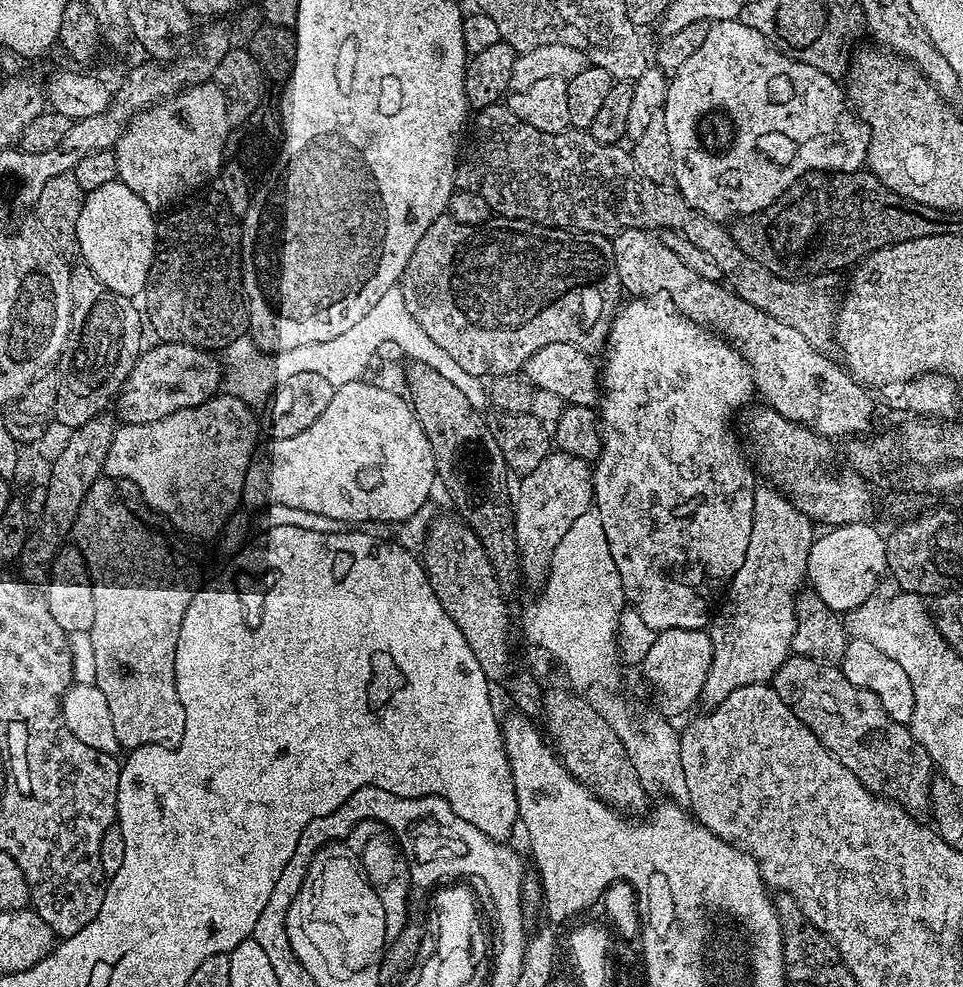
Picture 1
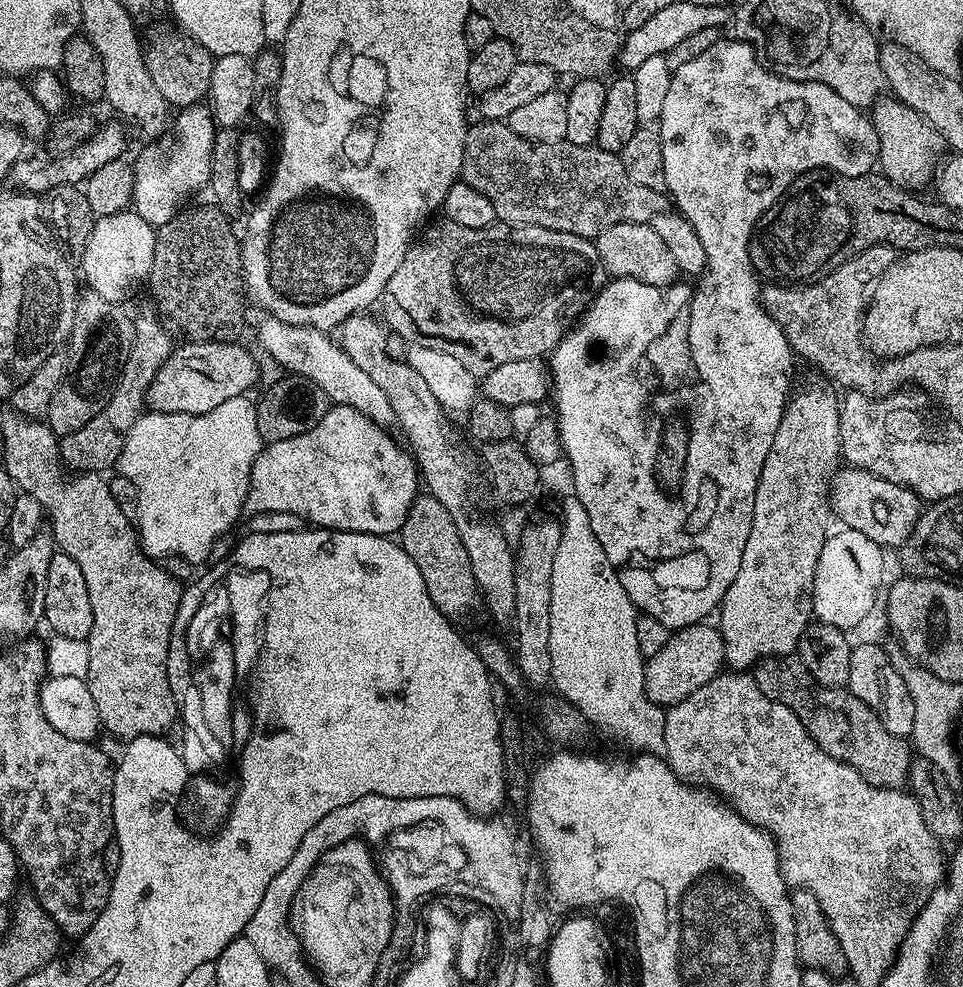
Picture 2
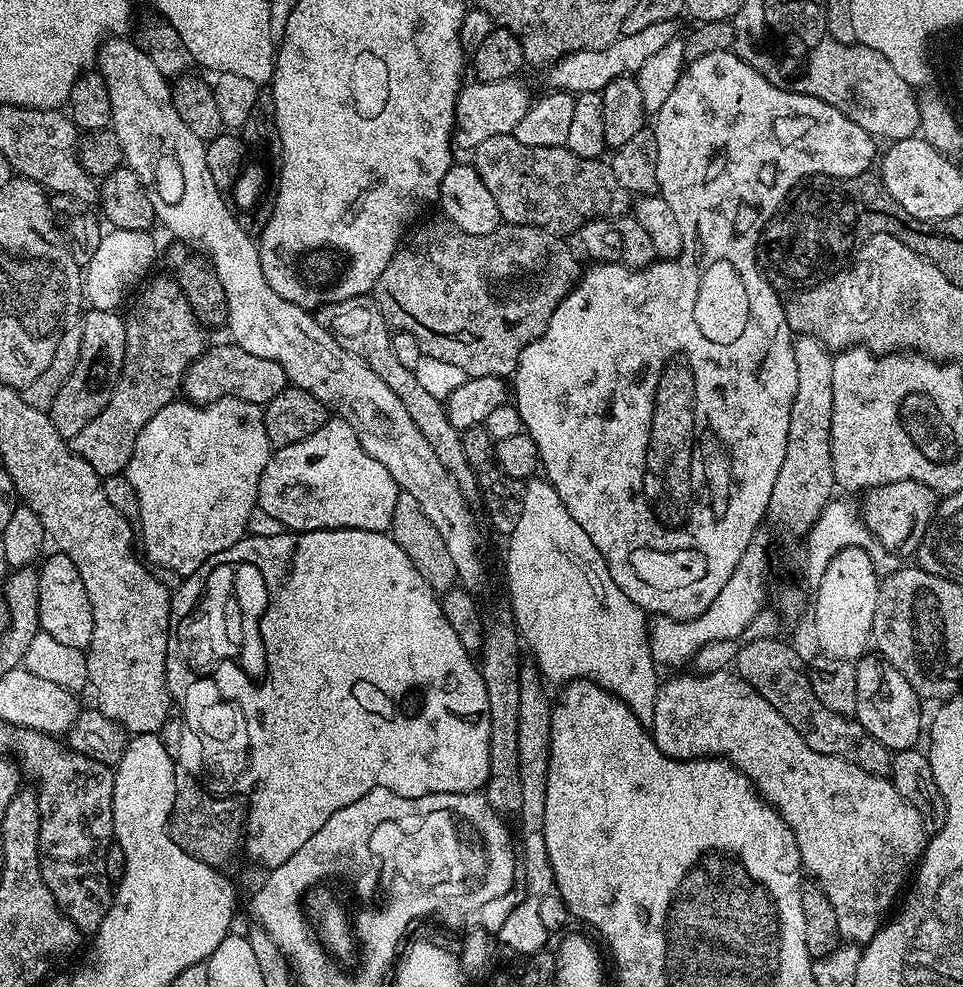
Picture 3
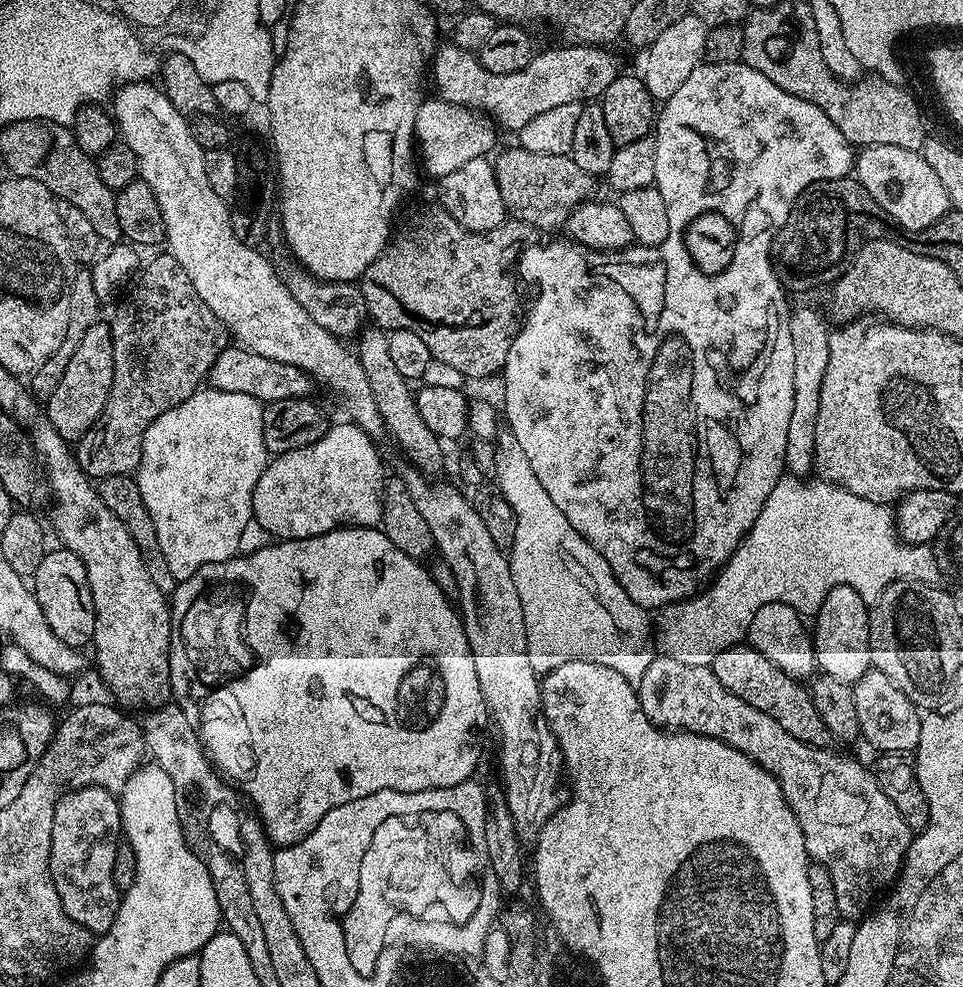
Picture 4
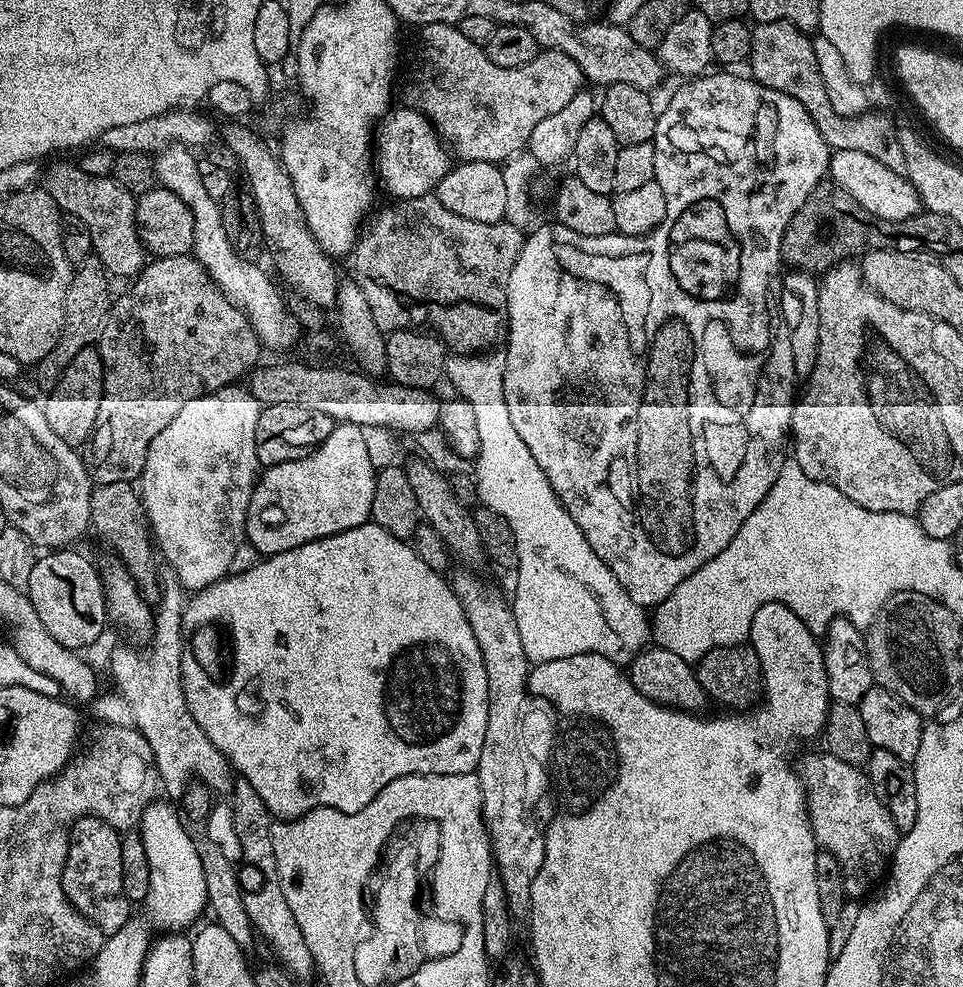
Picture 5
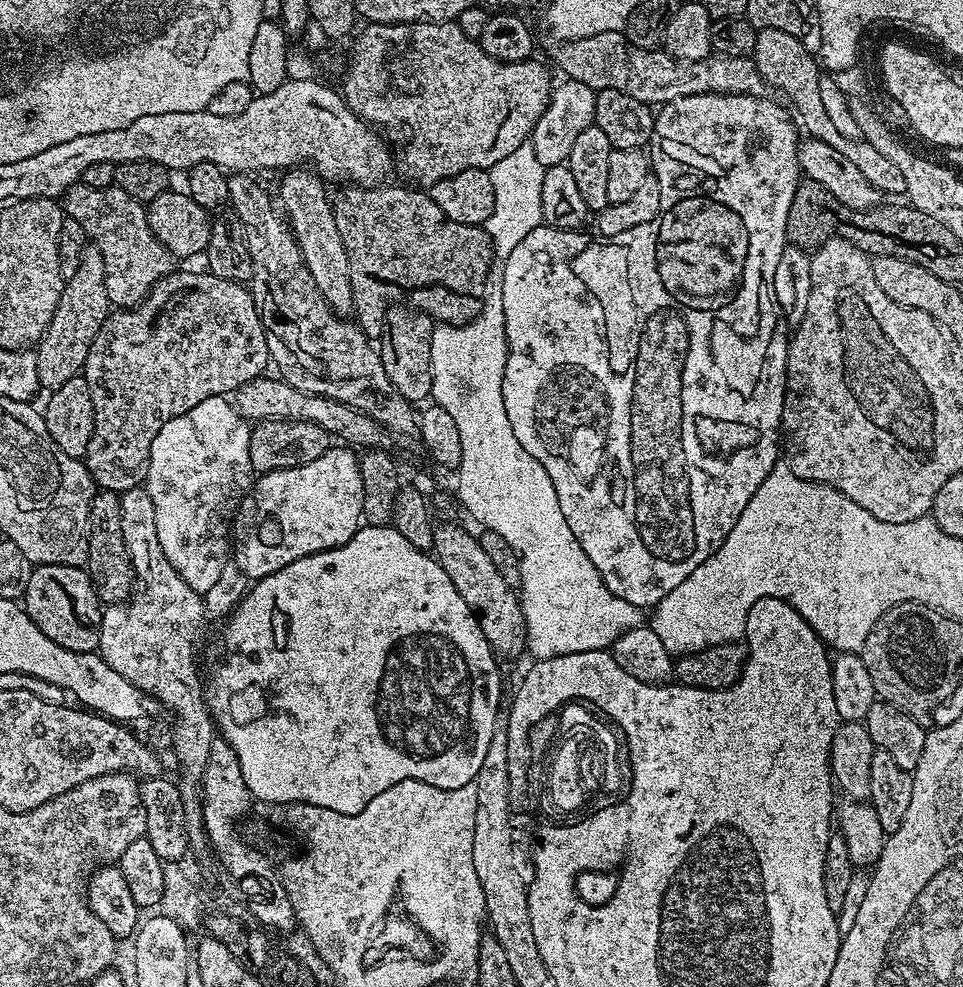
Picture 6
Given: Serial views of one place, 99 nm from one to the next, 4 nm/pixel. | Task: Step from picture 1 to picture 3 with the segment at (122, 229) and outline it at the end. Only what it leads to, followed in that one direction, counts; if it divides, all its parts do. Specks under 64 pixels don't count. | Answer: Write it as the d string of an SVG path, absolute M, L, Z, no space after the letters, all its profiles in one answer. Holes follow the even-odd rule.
M112 228L101 235L90 262L82 272L82 296L85 301L88 299L89 309L117 311L121 307L119 304L129 299L128 291L132 287L135 289L153 271L151 268L156 260L156 244L150 237L148 232L121 228Z

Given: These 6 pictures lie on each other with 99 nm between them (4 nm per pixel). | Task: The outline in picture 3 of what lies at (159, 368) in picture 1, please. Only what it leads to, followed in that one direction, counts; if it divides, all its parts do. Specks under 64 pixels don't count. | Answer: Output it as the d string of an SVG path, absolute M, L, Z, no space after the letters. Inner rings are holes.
M225 342L225 344L218 345L217 348L209 347L204 355L198 357L186 369L182 396L185 401L201 406L213 404L227 396L263 406L269 404L274 398L278 398L278 394L282 394L282 390L286 387L289 387L288 375L286 370L282 370L282 366L278 366L278 362L270 362L270 358L258 358L258 354L246 354L246 350L242 350L237 344Z

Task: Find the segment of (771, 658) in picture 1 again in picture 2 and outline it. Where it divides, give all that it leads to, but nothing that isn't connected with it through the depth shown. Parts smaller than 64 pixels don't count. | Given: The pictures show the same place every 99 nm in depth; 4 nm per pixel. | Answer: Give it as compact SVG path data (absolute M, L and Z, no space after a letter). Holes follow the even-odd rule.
M812 384L793 395L784 407L774 446L766 454L758 490L754 494L754 518L750 538L746 538L746 554L738 578L726 590L724 602L718 609L719 632L725 642L724 663L732 670L748 670L772 656L791 656L808 625L813 623L812 595L814 574L822 546L830 535L830 481L841 461L840 455L840 406L841 401L828 388Z

